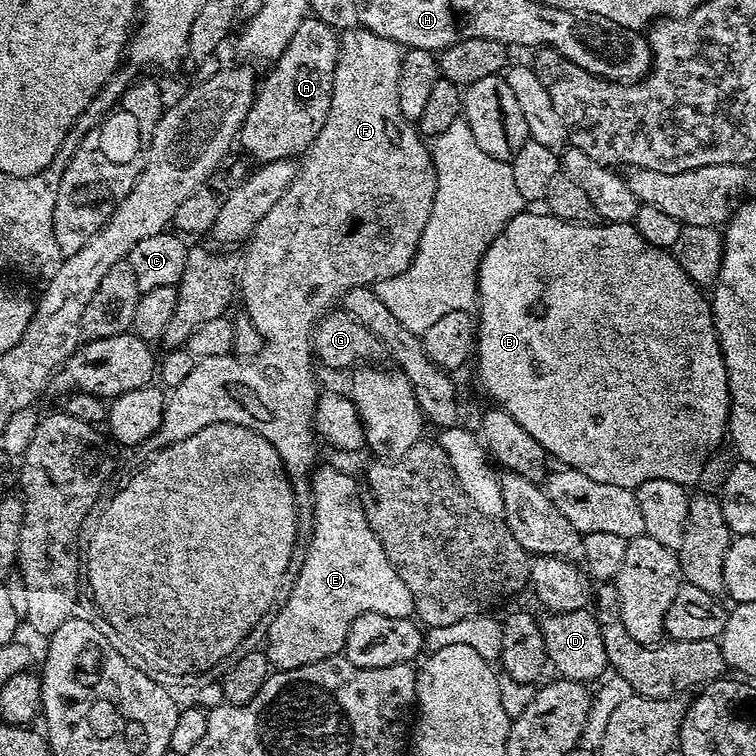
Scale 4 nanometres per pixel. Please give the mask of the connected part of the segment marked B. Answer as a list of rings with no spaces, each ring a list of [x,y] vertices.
[[[525,210],[519,212],[501,230],[498,238],[494,238],[494,242],[490,242],[478,270],[476,298],[478,301],[478,323],[476,326],[476,347],[474,349],[476,380],[480,383],[481,390],[492,399],[491,403],[495,407],[501,408],[506,414],[510,414],[510,418],[514,418],[514,422],[518,422],[518,426],[522,426],[522,430],[526,430],[526,434],[531,434],[553,461],[560,460],[556,462],[586,474],[586,478],[594,478],[594,482],[610,482],[610,486],[622,486],[633,490],[642,482],[650,482],[650,478],[666,478],[666,482],[678,482],[685,486],[693,486],[692,484],[699,482],[700,475],[704,472],[704,463],[711,458],[712,451],[720,444],[720,439],[725,439],[728,431],[728,409],[732,407],[732,399],[728,393],[728,371],[722,358],[722,350],[714,326],[709,297],[692,281],[690,274],[686,274],[686,270],[682,270],[682,266],[678,266],[678,262],[672,257],[671,251],[658,246],[650,246],[650,242],[646,242],[646,238],[642,238],[642,234],[638,234],[635,223],[632,222],[627,224],[609,224],[607,222],[571,224],[565,220],[559,220],[557,216],[553,216],[544,210],[541,210],[541,212]]]

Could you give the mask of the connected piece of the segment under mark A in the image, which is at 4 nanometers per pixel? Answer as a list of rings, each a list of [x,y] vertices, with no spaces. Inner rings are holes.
[[[306,18],[294,30],[294,38],[282,50],[279,58],[267,69],[268,77],[259,81],[256,97],[246,114],[246,122],[240,128],[239,147],[244,147],[260,164],[269,164],[275,160],[291,160],[303,157],[308,147],[318,138],[318,130],[330,114],[330,98],[334,86],[334,66],[340,53],[340,37],[337,29],[315,18]]]

